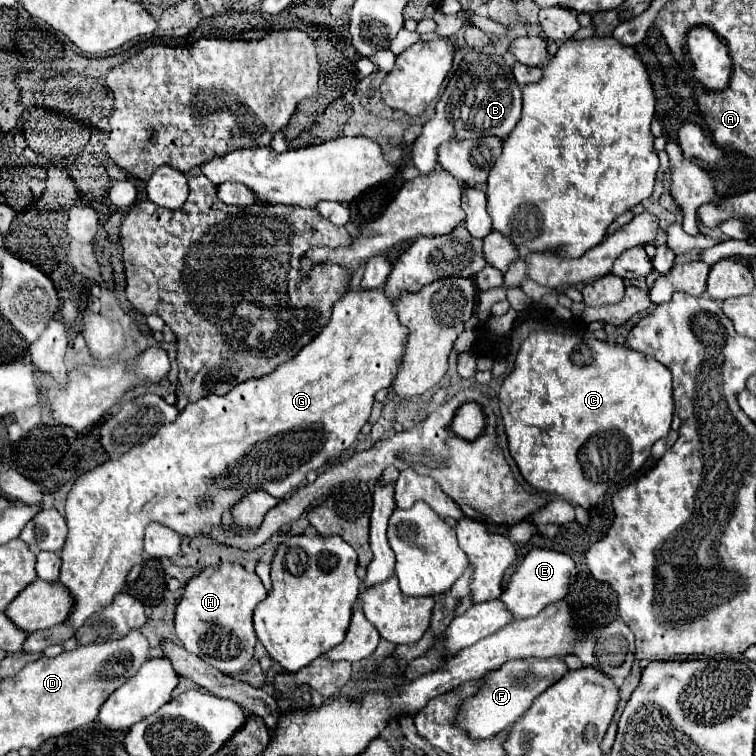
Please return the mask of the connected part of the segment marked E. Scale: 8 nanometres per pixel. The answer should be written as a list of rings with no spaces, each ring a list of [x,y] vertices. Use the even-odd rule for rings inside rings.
[[[533,549],[525,555],[525,559],[513,573],[509,585],[505,587],[505,591],[501,593],[499,599],[505,603],[507,611],[515,619],[535,617],[541,609],[545,609],[547,605],[551,605],[567,595],[567,585],[571,583],[573,575],[575,575],[575,563],[569,555],[557,553],[551,549]]]

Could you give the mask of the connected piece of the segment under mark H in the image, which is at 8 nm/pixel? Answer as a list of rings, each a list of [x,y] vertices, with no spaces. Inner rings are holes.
[[[221,563],[215,567],[205,567],[185,585],[183,599],[177,605],[177,613],[175,613],[175,633],[183,643],[183,647],[195,653],[199,659],[203,659],[207,665],[215,667],[223,675],[239,673],[253,657],[253,647],[257,643],[257,635],[253,631],[253,609],[259,601],[265,599],[265,595],[267,591],[261,579],[257,577],[257,573],[247,571],[239,563]]]

